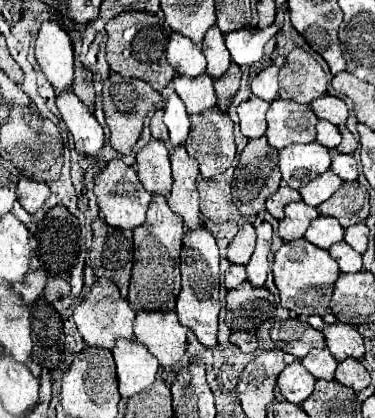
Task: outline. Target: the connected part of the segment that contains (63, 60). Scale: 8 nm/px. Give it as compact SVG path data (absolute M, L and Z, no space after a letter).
M41 22L35 44L35 58L47 80L53 84L55 92L71 90L73 48L69 34L63 30L59 22Z

